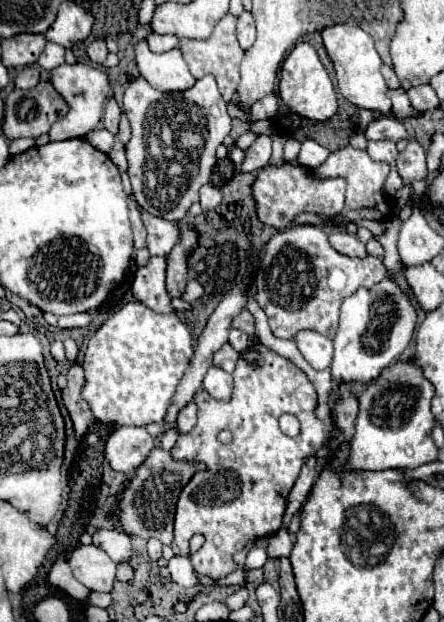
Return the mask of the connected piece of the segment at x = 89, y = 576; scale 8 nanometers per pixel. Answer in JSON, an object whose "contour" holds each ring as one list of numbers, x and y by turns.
{"contour":[[79,546,69,558,75,578,93,592,111,592,115,584,117,564,97,546]]}

